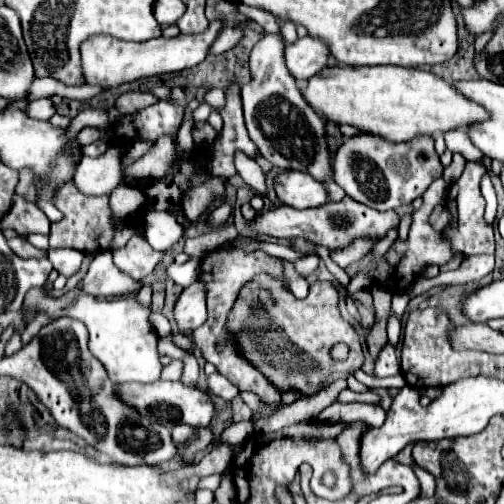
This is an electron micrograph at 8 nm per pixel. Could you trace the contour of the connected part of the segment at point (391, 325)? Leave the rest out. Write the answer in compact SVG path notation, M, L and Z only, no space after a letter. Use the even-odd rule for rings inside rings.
M389 312L389 322L387 322L387 334L389 334L389 342L391 344L397 344L399 342L399 332L401 332L401 322L399 318Z

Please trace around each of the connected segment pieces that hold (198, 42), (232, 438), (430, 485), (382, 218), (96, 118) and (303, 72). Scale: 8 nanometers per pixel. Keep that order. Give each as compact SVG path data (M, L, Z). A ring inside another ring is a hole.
M213 18L209 22L209 28L199 34L179 34L175 38L153 38L147 42L121 42L111 36L93 36L83 42L81 46L81 62L83 62L83 74L89 84L101 84L101 86L119 86L123 82L149 78L149 76L161 76L179 72L185 68L193 68L195 64L203 62L209 54L211 44L217 40L219 32L225 28L223 18Z
M235 422L221 434L221 442L231 444L231 446L233 444L243 444L251 434L253 434L251 422Z
M413 466L413 470L415 470L415 474L417 474L417 478L419 478L419 484L421 484L421 496L435 496L435 492L437 492L437 486L435 486L435 478L427 472L427 470L423 470L423 468L419 468L419 466Z
M347 196L341 202L329 202L321 208L295 210L289 206L279 206L279 208L261 212L249 222L249 234L255 238L259 238L259 236L261 238L307 238L311 244L319 244L329 250L337 250L337 248L351 244L351 240L357 236L371 234L379 240L387 234L389 228L393 228L397 224L399 224L399 216L393 210L379 212L379 210L363 206Z
M91 108L91 110L79 112L79 114L71 120L71 124L65 128L65 132L67 132L67 138L73 138L73 136L79 134L81 128L85 128L85 126L103 126L105 122L107 122L107 112Z
M313 36L299 38L295 44L285 48L285 64L297 80L309 80L311 76L319 74L323 66L327 66L329 58L331 52L327 44Z

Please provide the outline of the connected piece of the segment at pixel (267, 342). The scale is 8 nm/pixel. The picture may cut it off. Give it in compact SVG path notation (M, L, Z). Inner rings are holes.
M259 274L251 280L233 304L227 316L227 332L241 358L247 358L275 388L283 392L299 392L313 396L339 378L351 376L365 362L359 332L339 314L339 292L331 282L313 282L309 296L297 300L283 280L269 274ZM283 338L287 344L283 344ZM335 342L349 346L347 360L333 360L329 348Z

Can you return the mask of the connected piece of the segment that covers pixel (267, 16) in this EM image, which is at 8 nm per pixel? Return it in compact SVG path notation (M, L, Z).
M251 8L251 18L265 30L265 32L277 32L277 24L275 24L275 16L267 10L261 10L261 8Z

